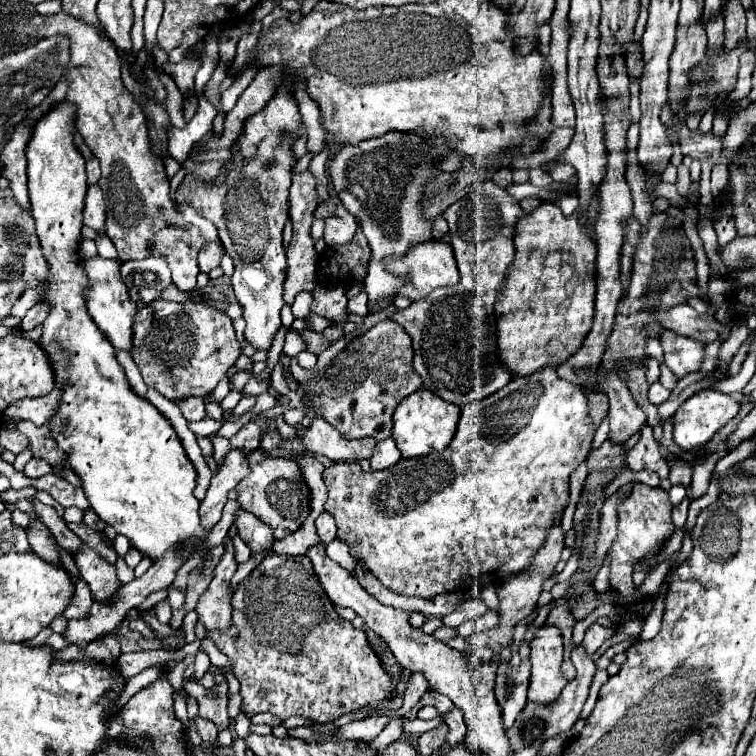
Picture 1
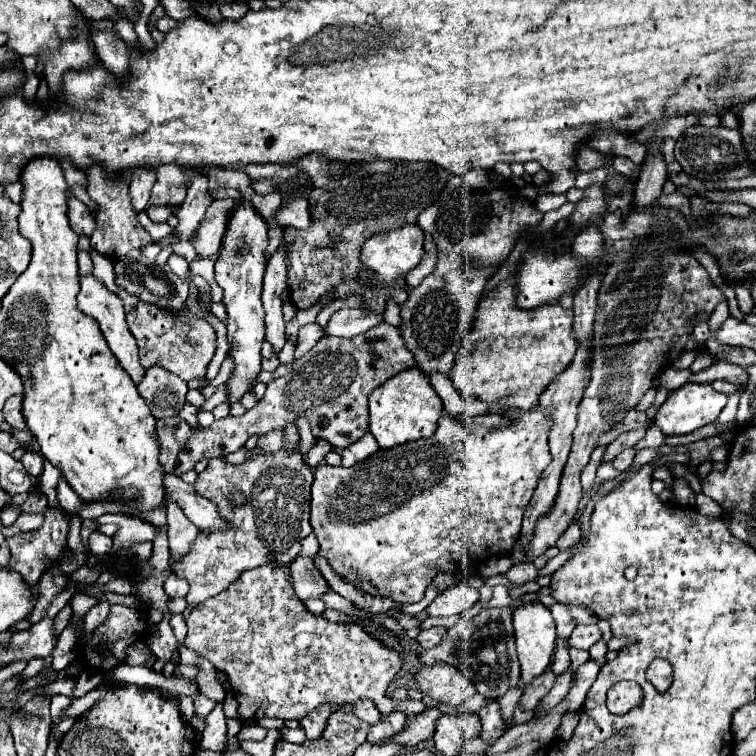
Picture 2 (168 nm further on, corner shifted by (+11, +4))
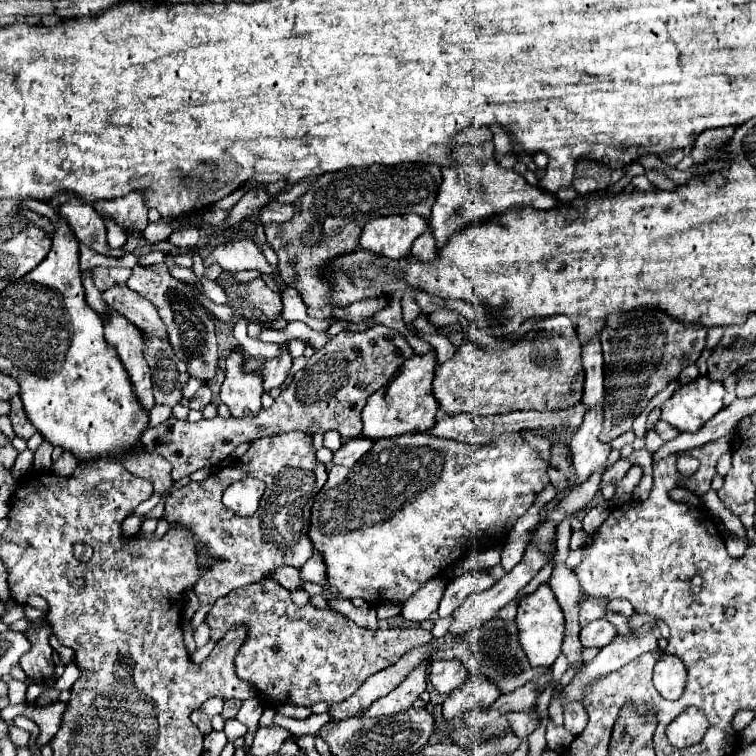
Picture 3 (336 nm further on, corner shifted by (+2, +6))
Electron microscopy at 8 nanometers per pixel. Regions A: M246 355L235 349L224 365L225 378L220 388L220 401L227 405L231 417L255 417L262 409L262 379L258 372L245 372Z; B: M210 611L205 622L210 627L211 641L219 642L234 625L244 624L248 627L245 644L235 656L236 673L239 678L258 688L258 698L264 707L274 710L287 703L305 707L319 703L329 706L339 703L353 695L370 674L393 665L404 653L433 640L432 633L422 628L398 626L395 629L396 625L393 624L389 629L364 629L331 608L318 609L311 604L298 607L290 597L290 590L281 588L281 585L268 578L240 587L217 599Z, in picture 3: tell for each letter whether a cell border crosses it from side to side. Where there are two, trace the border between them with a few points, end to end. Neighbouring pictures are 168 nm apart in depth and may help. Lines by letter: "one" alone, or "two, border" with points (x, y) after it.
A: one
B: one

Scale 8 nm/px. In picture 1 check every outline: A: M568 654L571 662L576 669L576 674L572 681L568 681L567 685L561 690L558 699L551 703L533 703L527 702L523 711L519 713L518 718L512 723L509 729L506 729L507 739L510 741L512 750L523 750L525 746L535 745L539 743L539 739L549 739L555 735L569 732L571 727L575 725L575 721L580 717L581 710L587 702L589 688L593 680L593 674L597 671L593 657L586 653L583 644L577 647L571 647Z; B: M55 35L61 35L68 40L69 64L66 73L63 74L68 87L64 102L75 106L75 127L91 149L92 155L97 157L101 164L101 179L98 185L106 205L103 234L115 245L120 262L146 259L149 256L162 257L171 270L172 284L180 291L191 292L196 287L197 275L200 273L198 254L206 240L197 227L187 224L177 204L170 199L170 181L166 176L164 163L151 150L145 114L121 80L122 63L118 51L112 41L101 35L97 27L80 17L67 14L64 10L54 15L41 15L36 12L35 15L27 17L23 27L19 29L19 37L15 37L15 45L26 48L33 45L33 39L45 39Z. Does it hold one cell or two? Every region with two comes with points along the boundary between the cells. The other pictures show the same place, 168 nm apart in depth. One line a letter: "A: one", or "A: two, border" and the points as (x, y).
A: one
B: one

